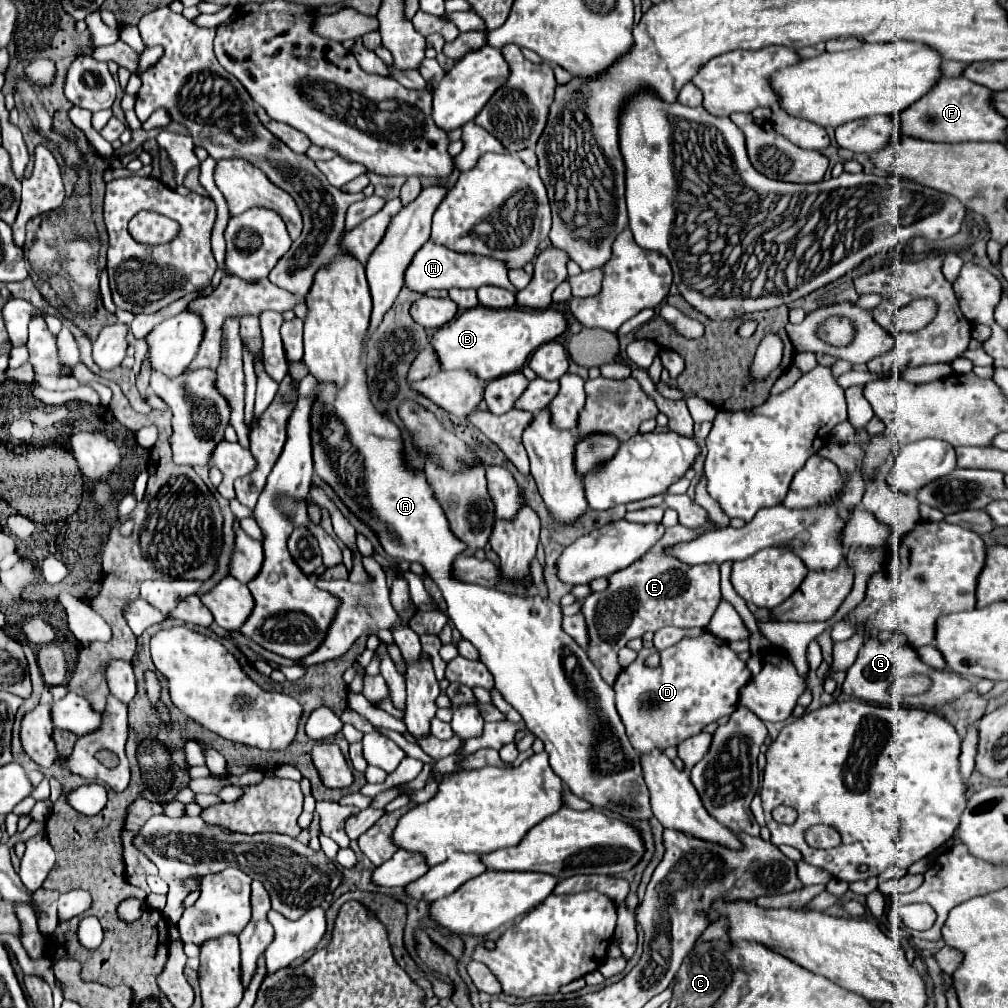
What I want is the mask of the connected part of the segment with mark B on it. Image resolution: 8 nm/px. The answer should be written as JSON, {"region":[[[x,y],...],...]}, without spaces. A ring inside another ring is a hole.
{"region":[[[473,307],[437,329],[429,341],[441,369],[467,369],[481,381],[491,381],[501,375],[513,373],[525,365],[529,355],[543,343],[553,341],[565,331],[565,317],[555,309],[529,311],[529,309],[487,309]]]}

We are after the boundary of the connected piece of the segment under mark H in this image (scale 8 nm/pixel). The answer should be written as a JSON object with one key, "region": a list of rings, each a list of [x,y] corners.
{"region":[[[425,243],[409,263],[405,271],[405,287],[413,293],[425,295],[429,289],[479,289],[481,285],[495,285],[516,293],[515,287],[507,279],[507,267],[489,257],[475,255],[457,255],[435,243]]]}

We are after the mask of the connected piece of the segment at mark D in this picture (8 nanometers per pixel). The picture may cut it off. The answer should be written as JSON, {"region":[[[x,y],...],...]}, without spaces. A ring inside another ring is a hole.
{"region":[[[703,631],[699,637],[683,637],[663,651],[641,649],[637,659],[623,669],[615,681],[615,705],[633,749],[667,749],[697,735],[705,725],[719,717],[731,715],[737,709],[739,691],[749,679],[751,671],[747,669],[747,663],[739,659],[729,643]],[[649,653],[659,653],[661,663],[657,669],[643,665]]]}

